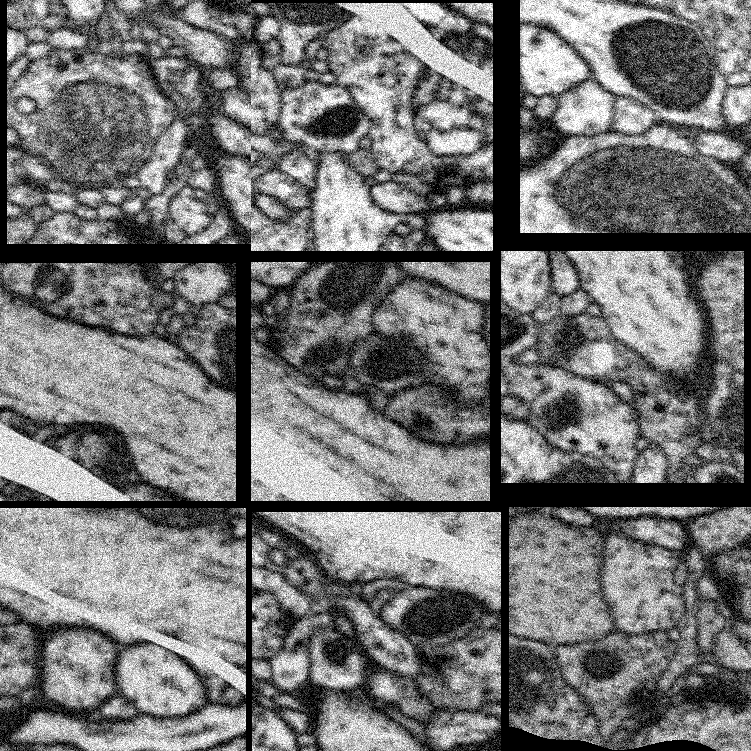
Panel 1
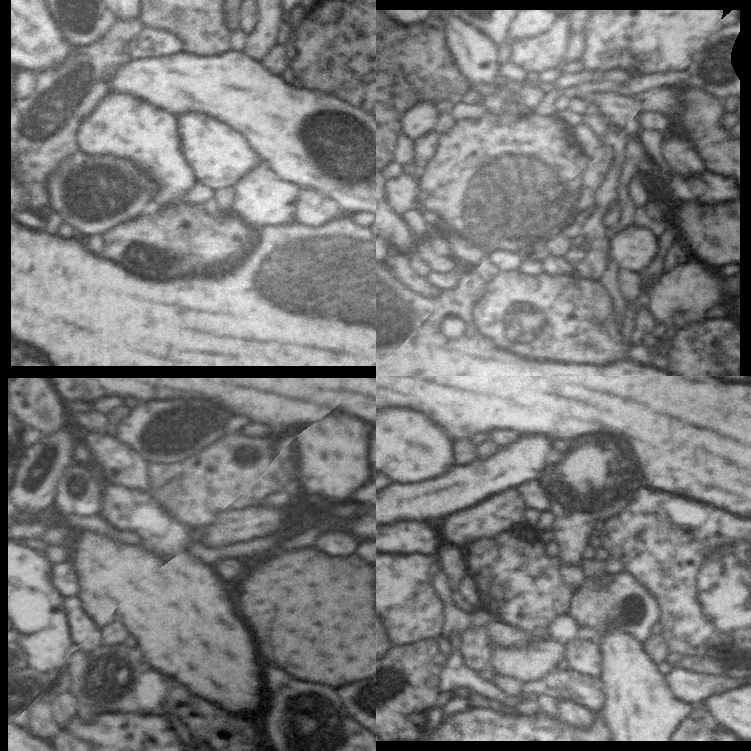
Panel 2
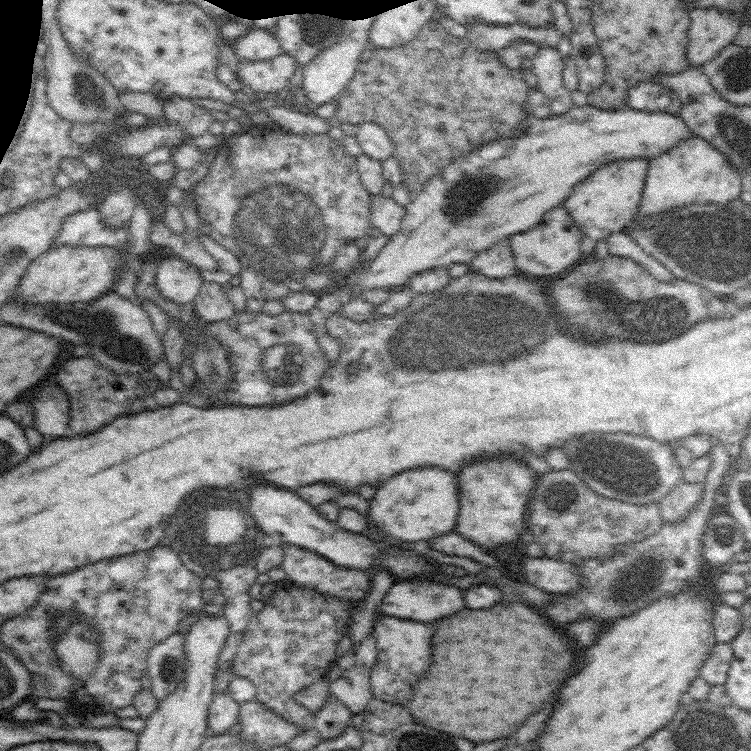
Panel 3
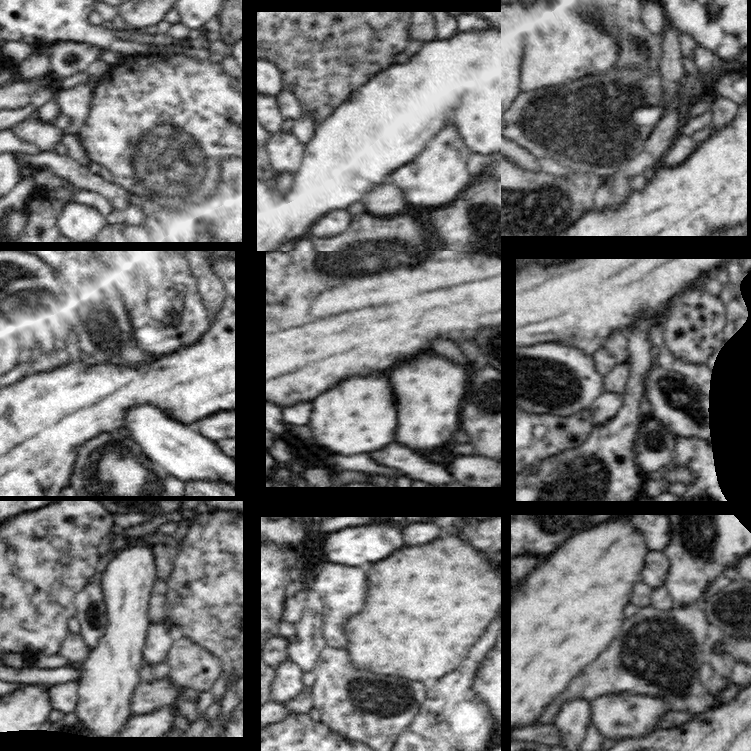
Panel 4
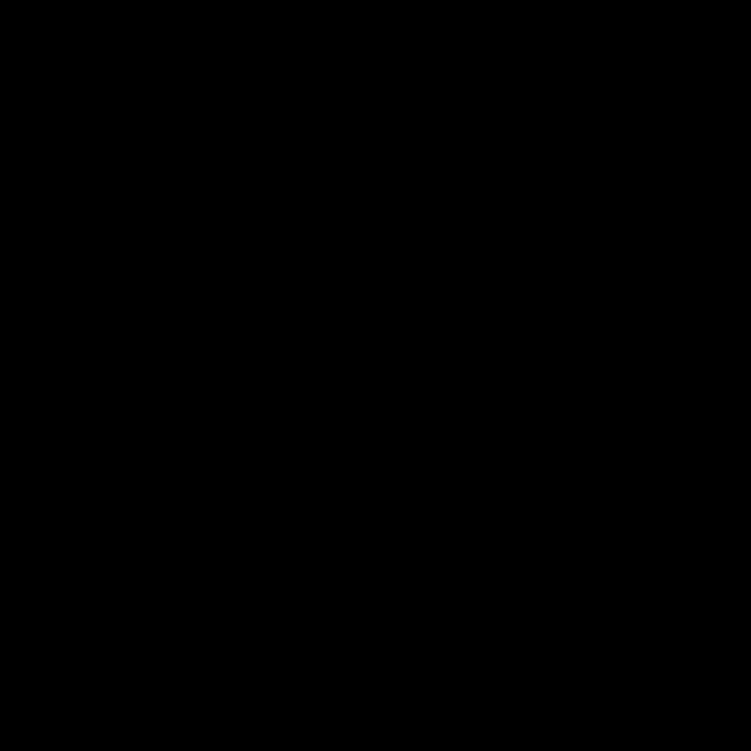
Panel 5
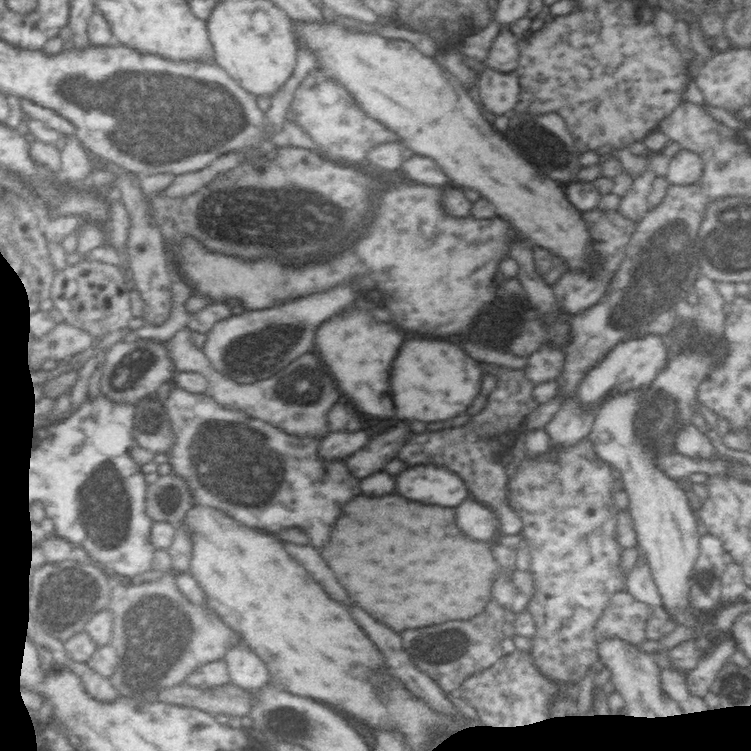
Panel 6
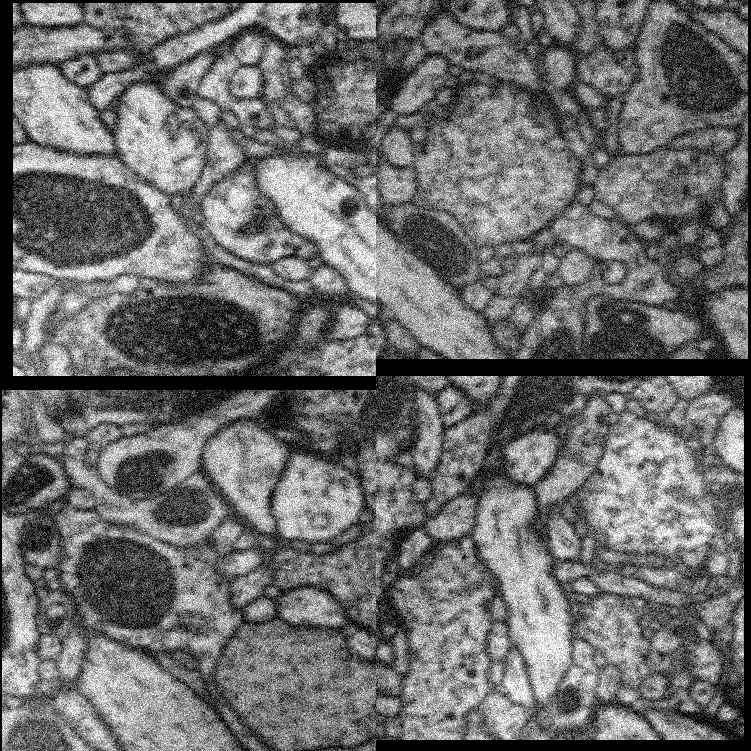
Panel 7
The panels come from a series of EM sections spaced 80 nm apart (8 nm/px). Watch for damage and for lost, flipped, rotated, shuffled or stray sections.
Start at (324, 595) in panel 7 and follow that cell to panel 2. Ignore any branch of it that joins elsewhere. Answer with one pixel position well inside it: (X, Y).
(409, 536)

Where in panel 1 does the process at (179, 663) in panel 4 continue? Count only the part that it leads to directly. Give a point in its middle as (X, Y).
(731, 651)

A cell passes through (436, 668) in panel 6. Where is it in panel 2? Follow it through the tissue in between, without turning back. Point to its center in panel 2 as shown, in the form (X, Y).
(395, 694)

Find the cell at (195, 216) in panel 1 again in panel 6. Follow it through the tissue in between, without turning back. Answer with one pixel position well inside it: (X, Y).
(686, 169)

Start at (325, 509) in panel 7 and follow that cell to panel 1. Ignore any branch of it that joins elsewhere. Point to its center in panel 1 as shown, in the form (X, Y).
(157, 681)

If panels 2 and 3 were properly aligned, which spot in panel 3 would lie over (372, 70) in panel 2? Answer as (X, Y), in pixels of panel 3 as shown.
(444, 122)

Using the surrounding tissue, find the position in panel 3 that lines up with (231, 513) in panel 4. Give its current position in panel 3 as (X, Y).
(315, 581)

